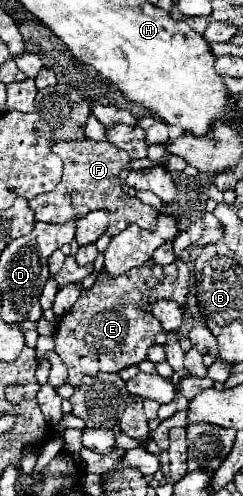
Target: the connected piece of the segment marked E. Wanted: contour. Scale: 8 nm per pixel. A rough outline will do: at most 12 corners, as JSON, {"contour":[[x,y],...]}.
{"contour":[[155,260],[99,272],[57,324],[67,384],[147,358]]}

